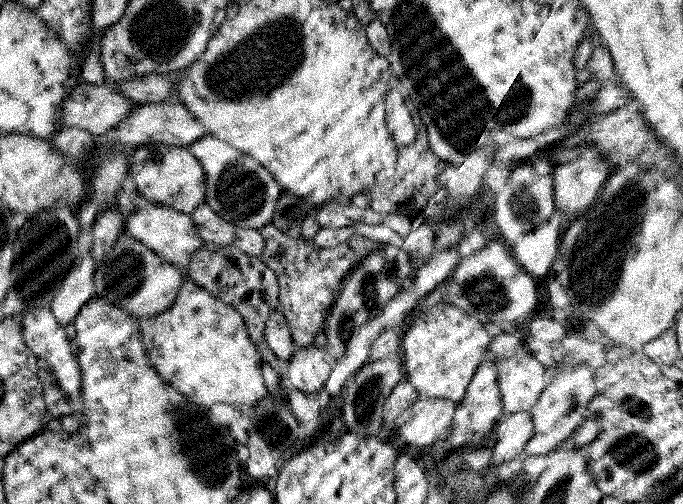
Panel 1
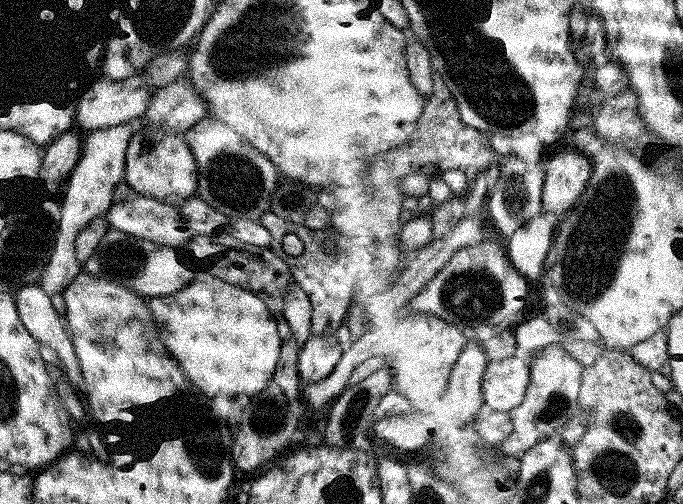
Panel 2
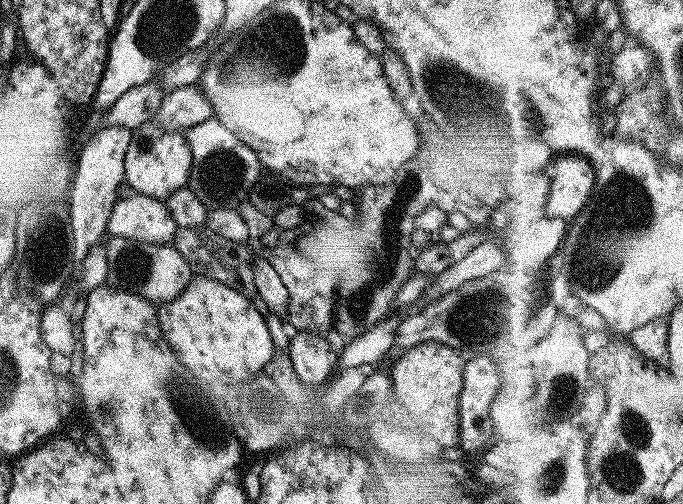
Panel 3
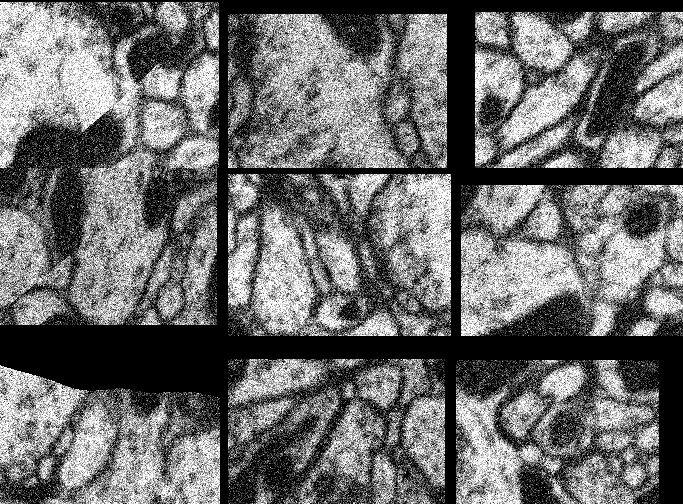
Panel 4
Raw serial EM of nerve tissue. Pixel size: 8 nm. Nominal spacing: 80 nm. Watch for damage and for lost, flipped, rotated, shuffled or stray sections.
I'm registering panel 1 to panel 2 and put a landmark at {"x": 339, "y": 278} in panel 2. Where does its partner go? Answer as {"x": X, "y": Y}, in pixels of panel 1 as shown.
{"x": 318, "y": 285}

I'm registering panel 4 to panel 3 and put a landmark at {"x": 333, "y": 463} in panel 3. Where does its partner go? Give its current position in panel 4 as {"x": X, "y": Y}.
{"x": 413, "y": 268}

